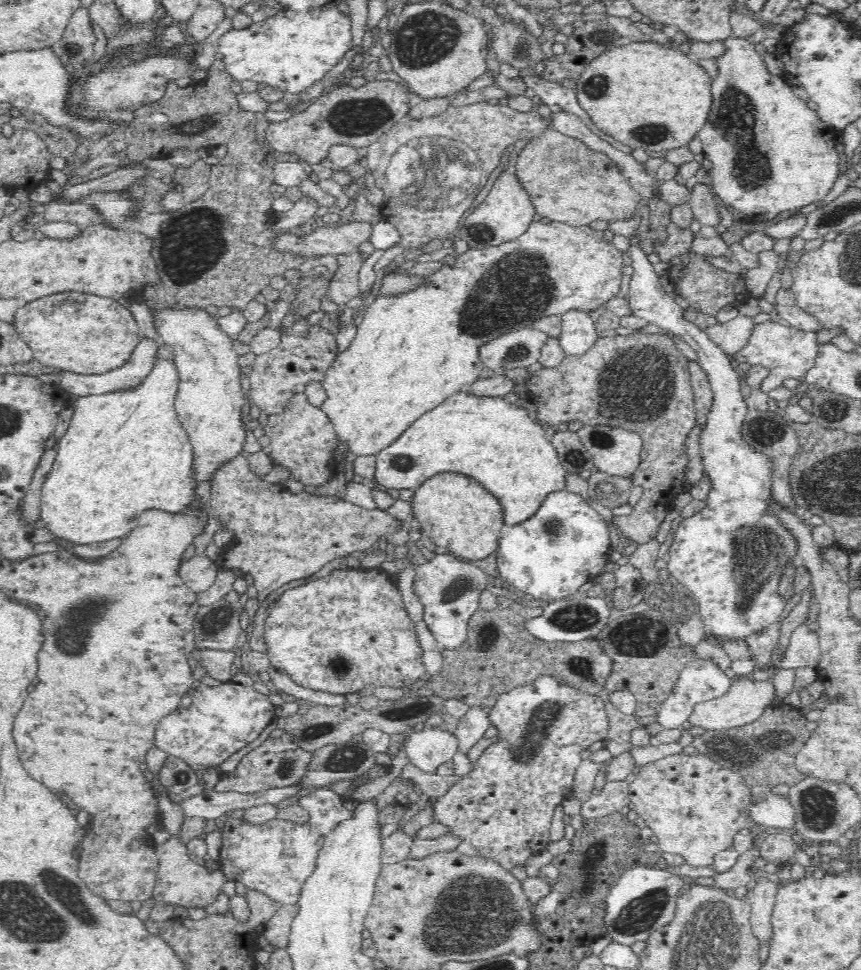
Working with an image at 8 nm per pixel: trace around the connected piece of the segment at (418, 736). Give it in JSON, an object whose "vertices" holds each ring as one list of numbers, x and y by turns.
{"vertices":[[423,725,418,731,413,729,407,733,405,752,410,763,416,763,422,770,436,772,438,766,452,761,453,756,457,753,456,743,457,740,443,726]]}

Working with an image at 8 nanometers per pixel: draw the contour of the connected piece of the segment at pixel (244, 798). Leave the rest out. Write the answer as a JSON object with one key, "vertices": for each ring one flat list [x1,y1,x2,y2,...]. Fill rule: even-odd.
{"vertices":[[292,787,264,789,253,793,205,789,196,796,186,798,181,805,185,817,200,817,207,821,236,809,246,810,245,808,264,803,275,805,284,798,294,798,296,792]]}

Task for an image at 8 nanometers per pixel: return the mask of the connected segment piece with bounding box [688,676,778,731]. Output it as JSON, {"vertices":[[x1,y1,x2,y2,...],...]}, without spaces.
{"vertices":[[742,676,734,678,731,682,728,692,693,706,688,718,692,725,716,731,745,725,760,718,760,714,766,710,766,706,778,698,776,688,770,680,754,680,752,677]]}

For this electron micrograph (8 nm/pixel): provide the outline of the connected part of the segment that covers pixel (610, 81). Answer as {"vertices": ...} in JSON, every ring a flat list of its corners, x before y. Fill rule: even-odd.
{"vertices":[[615,40,608,50,592,58,573,81,574,97,596,129,652,155,688,145,706,122,712,103,712,78,705,69,676,47,666,48,652,41]]}

